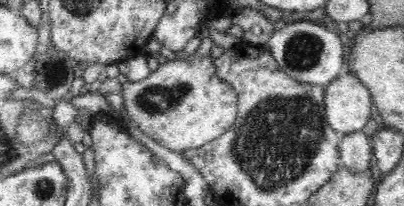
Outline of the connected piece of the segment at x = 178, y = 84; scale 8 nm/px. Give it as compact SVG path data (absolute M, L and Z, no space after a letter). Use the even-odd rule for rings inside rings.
M208 51L205 57L194 56L159 64L146 79L123 84L121 95L125 123L136 124L136 128L150 140L183 156L189 149L202 147L222 137L233 126L239 110L235 89L214 74L214 58Z

